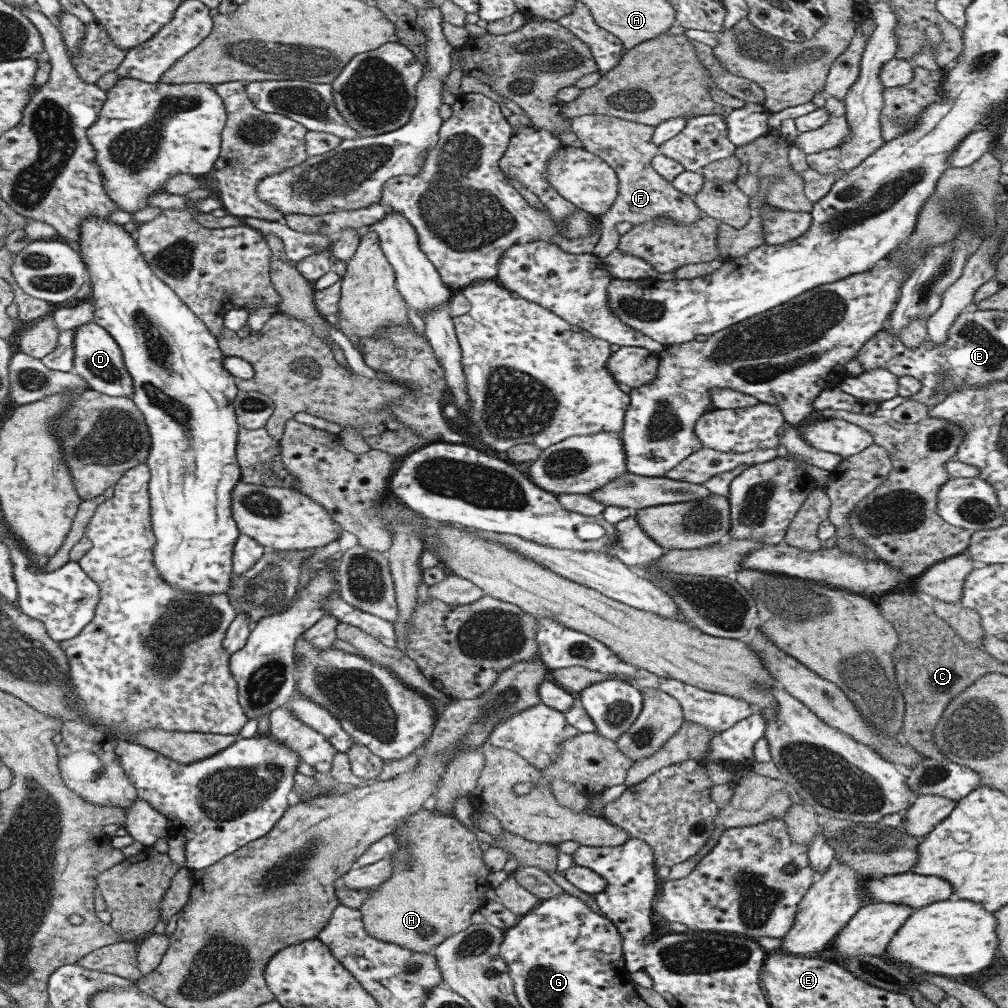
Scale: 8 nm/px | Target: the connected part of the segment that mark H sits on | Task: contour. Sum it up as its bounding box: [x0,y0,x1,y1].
[359,808,492,954]

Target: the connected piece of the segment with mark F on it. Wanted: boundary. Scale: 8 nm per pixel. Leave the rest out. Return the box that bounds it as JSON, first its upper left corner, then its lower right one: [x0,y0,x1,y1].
[570,114,704,258]

